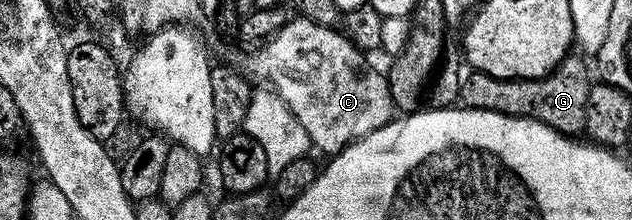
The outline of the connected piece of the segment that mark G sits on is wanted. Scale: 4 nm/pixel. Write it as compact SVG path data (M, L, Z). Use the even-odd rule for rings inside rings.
M569 55L549 76L535 79L505 79L475 71L469 72L469 77L467 74L460 83L459 104L466 109L489 109L495 113L527 115L558 133L583 134L586 99L593 87L593 82L588 81L588 69L583 60L585 61L583 56Z

